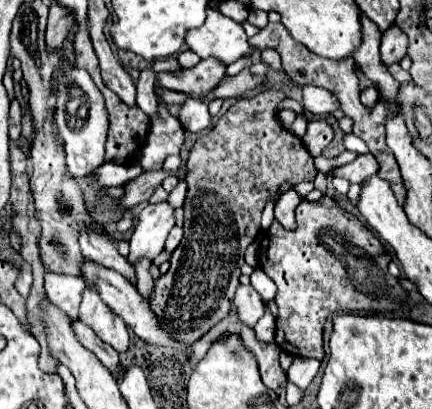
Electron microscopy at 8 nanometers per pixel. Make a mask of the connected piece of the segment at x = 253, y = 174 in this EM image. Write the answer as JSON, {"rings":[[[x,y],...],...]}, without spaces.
{"rings":[[[266,89],[250,99],[238,99],[216,123],[216,127],[202,135],[188,157],[188,197],[184,203],[184,239],[172,253],[170,269],[154,285],[150,307],[160,319],[160,327],[182,343],[196,343],[218,321],[222,321],[232,305],[236,287],[240,285],[240,267],[244,265],[244,251],[260,231],[260,217],[264,205],[280,197],[280,185],[314,181],[316,167],[312,155],[304,149],[302,141],[286,131],[278,117],[276,105],[284,99],[282,91]]]}

